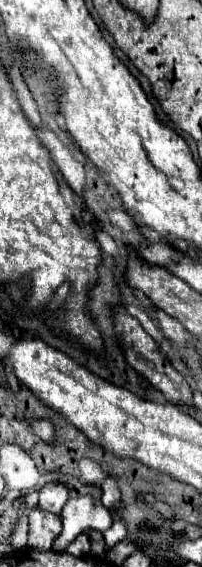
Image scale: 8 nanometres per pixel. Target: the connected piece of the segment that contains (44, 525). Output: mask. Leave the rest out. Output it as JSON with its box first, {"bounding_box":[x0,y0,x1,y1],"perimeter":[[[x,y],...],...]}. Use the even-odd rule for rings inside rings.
{"bounding_box":[28,507,62,551],"perimeter":[[[36,507],[30,513],[30,535],[28,535],[28,547],[34,547],[38,551],[52,549],[54,539],[62,533],[60,517],[48,511],[42,511]]]}

